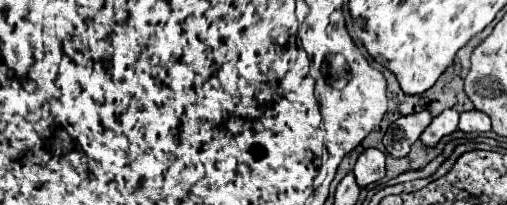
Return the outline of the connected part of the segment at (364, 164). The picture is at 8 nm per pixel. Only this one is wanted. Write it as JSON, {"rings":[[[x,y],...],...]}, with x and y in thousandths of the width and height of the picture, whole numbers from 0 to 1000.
{"rings":[[[748,722],[716,732],[716,751],[704,771],[696,849],[704,859],[704,898],[712,917],[751,888],[759,859],[759,751]]]}

